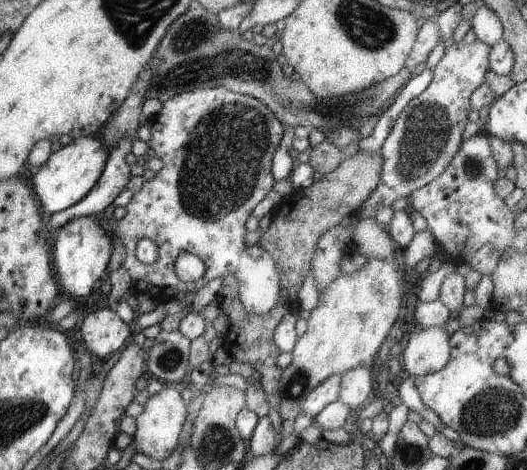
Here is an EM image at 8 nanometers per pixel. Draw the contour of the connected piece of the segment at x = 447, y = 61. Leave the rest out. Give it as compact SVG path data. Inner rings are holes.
M474 40L473 43L453 42L450 47L443 51L442 58L436 63L432 70L432 79L428 87L406 103L406 107L396 117L390 133L386 135L380 149L379 156L382 158L382 169L380 169L378 185L374 187L370 195L366 197L357 208L356 219L374 219L379 207L390 207L396 199L405 198L411 191L430 183L438 177L456 153L462 141L464 127L469 122L467 115L470 113L469 97L472 91L483 83L484 73L488 67L489 47L481 41Z

